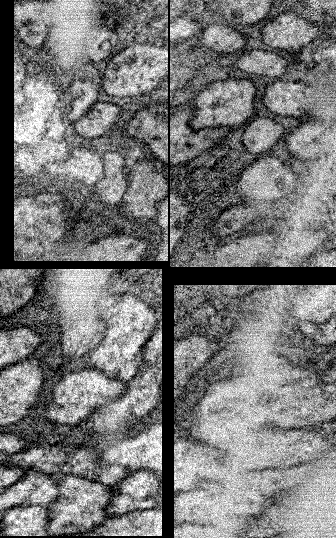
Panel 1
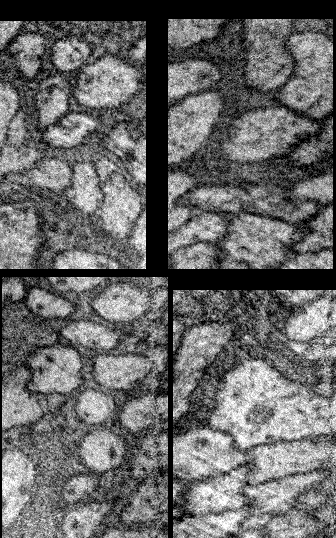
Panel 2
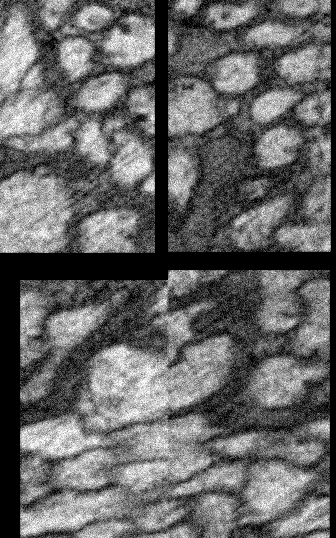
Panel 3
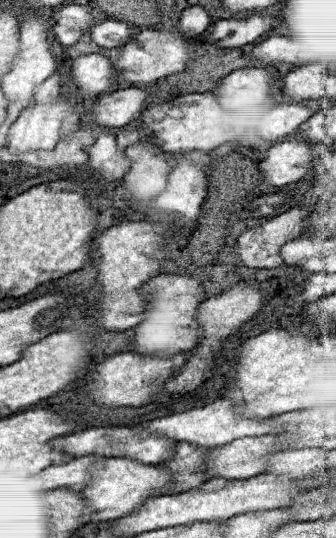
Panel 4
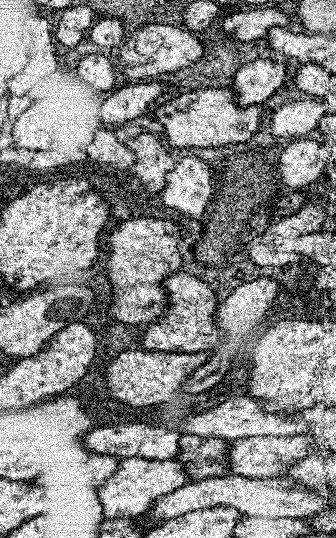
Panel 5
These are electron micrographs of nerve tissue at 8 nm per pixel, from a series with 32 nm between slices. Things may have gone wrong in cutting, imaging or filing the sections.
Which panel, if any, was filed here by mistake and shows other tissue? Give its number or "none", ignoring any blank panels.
none

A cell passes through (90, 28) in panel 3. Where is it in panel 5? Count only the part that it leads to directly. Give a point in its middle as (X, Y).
(107, 33)

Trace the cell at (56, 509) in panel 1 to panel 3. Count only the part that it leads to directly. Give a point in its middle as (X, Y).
(272, 489)

